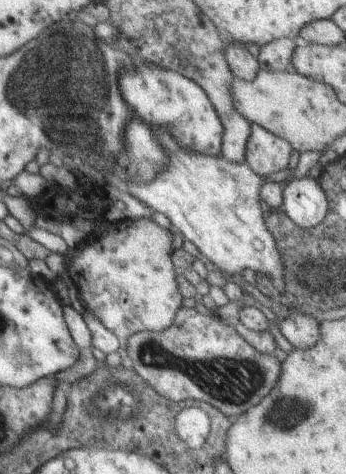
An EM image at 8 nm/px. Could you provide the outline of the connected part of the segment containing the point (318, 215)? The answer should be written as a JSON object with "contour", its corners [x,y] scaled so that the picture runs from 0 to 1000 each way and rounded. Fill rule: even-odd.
{"contour":[[[853,373],[818,399],[815,443],[855,475],[902,481],[948,456],[948,420],[919,382]]]}

